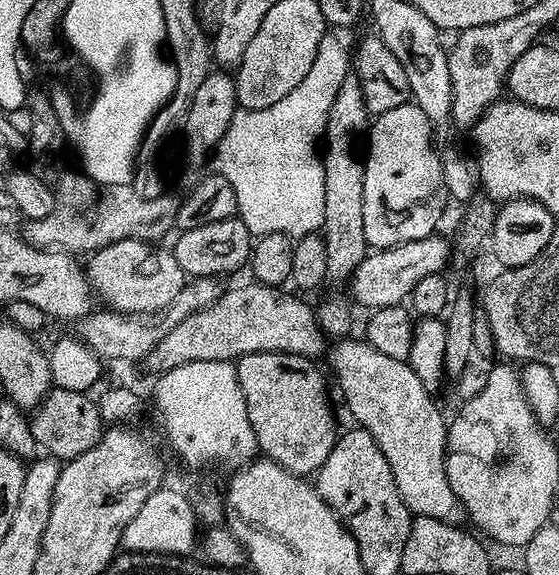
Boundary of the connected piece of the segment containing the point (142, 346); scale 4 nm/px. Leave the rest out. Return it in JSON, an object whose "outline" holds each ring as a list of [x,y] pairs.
{"outline":[[[196,276],[192,282],[186,283],[176,294],[168,306],[153,314],[127,314],[125,312],[115,312],[105,310],[91,310],[86,316],[73,321],[73,335],[87,345],[98,356],[102,362],[107,360],[138,360],[145,361],[149,352],[154,349],[156,342],[172,330],[172,326],[180,326],[188,314],[196,314],[196,310],[204,310],[204,306],[212,306],[216,298],[220,298],[224,291],[224,284],[217,276]]]}

